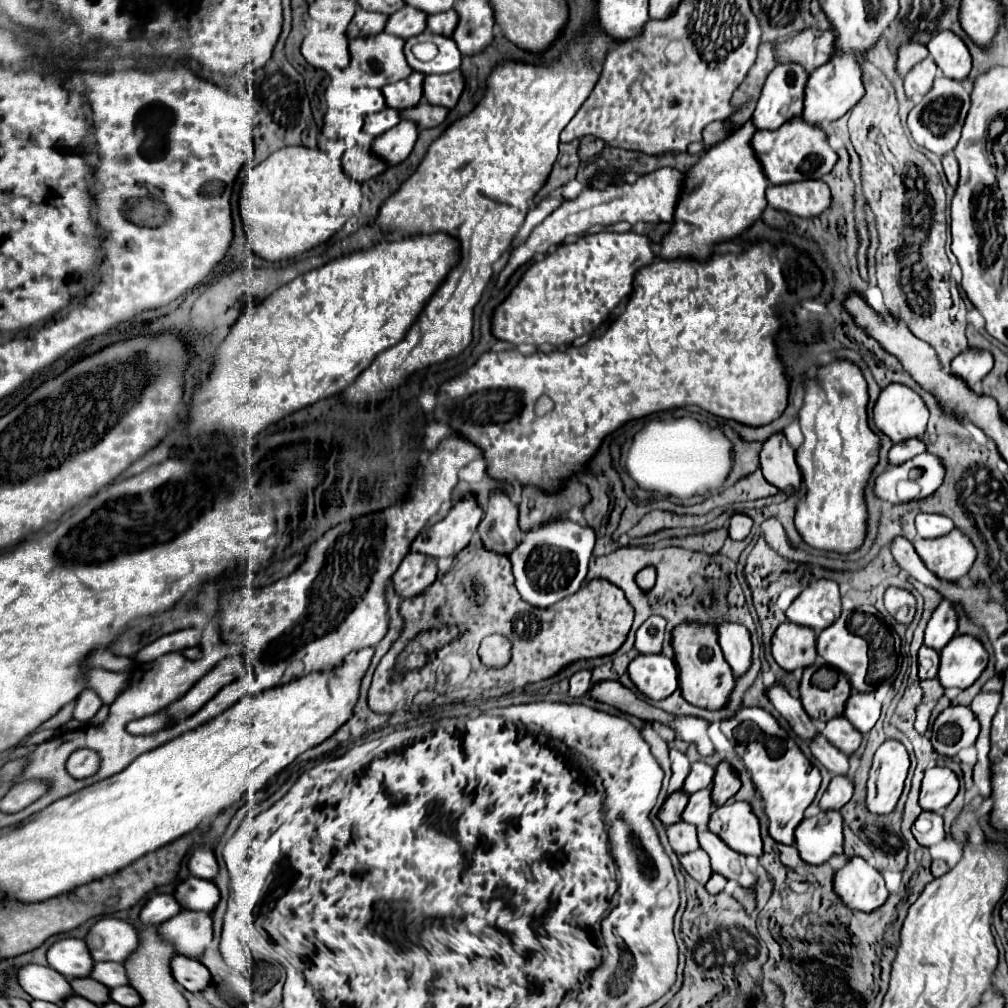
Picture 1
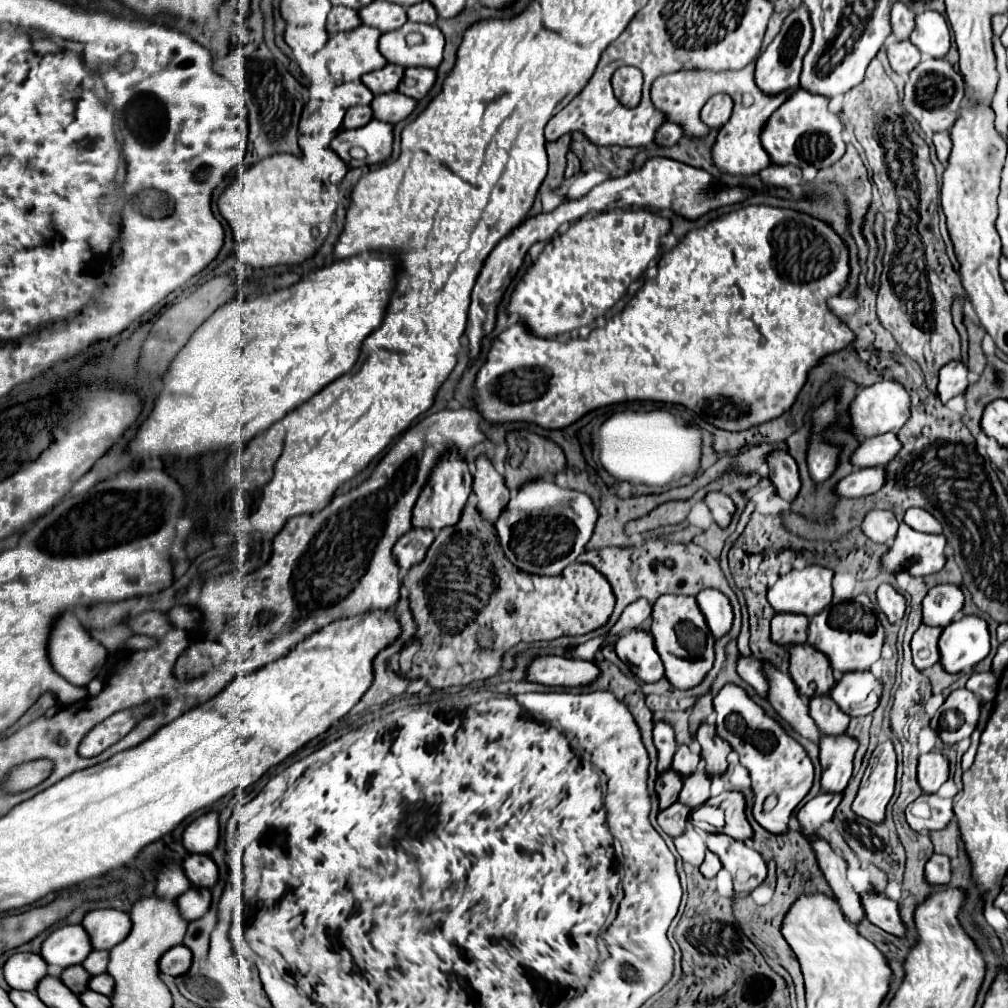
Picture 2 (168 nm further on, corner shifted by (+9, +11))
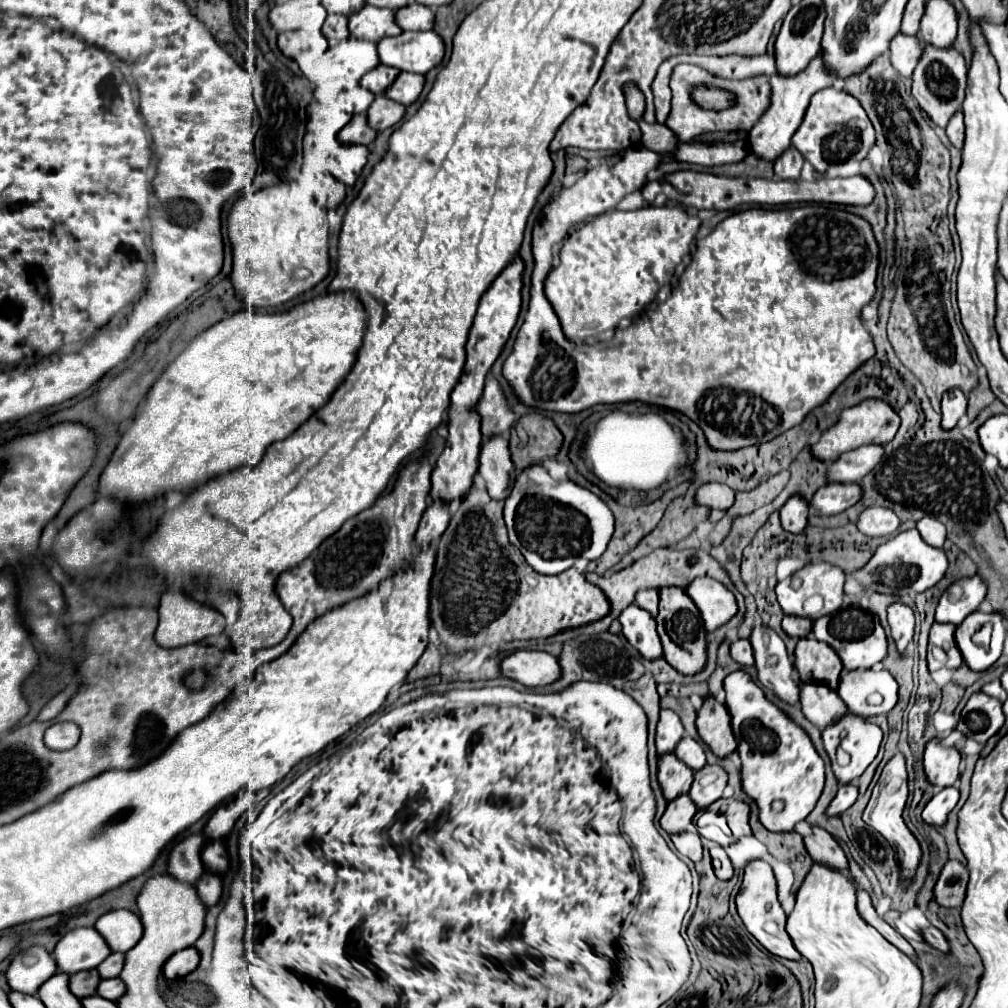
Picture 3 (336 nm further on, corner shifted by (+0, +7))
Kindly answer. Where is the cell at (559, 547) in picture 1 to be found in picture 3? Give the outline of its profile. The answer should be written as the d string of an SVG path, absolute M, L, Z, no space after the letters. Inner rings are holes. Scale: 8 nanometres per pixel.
M543 465L527 467L517 475L517 481L511 489L511 495L505 501L505 523L509 531L509 541L521 551L525 561L541 575L559 575L575 565L575 559L585 553L587 561L597 559L605 549L613 535L613 513L609 507L585 487L573 481L555 481Z

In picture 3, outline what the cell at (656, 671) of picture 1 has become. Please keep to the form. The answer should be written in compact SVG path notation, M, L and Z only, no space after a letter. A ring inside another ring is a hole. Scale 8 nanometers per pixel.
M633 603L621 613L619 623L623 625L623 635L641 653L643 659L655 661L655 659L663 657L661 639L655 629L655 619L651 619L651 615L647 611L639 609Z

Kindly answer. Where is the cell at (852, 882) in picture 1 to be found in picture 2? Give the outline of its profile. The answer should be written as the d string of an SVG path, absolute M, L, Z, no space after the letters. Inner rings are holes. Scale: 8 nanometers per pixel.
M864 895L862 905L866 909L866 919L874 923L876 927L884 929L886 933L892 933L896 937L906 935L906 925L900 919L898 905L882 895Z

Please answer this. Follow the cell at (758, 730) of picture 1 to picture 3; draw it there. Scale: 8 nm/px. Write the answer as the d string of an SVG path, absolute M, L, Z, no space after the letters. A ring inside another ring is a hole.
M745 671L727 675L725 691L725 705L731 715L731 727L743 763L743 789L749 797L755 799L763 827L767 827L769 831L793 831L793 825L797 821L803 821L811 813L815 801L823 791L823 759L817 755L809 735L789 717L785 717L785 713L781 713L773 703L769 703L763 691L751 681ZM781 793L789 793L789 797L781 797ZM775 799L785 801L785 809L781 813L771 811L771 801Z

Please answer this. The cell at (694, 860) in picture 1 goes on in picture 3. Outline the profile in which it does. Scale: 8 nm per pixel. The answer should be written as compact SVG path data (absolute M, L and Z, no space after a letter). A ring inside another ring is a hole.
M689 829L685 833L679 835L671 835L673 845L677 847L677 851L685 857L689 857L693 863L703 859L703 845L701 845L701 837L695 829Z

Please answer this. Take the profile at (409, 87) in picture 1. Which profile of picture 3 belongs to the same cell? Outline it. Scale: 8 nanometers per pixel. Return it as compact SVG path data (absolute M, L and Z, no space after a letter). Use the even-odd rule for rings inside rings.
M379 65L375 67L371 73L367 73L363 79L361 79L361 87L369 89L371 93L375 95L383 95L395 81L395 77L399 75L401 71L395 69L395 67L389 67L389 65Z

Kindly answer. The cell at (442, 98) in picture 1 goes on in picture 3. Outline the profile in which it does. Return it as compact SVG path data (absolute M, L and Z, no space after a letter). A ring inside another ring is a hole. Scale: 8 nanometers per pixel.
M401 73L395 81L395 85L391 85L391 89L387 89L387 97L391 97L393 101L399 101L403 105L411 105L417 101L417 97L421 95L425 85L425 77L419 73Z

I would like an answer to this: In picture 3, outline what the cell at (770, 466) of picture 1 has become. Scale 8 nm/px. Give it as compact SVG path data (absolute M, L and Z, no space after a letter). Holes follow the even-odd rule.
M799 493L791 495L787 503L781 507L783 529L791 533L801 533L807 525L807 509L809 509L809 503Z

